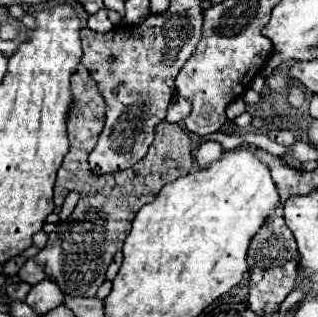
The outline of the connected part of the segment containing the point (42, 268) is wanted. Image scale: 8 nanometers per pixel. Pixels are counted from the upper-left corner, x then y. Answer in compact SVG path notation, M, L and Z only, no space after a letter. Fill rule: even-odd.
M78 65L76 73L72 75L72 93L74 93L74 107L68 117L70 153L64 157L64 163L58 169L56 191L76 191L80 195L78 203L82 205L76 207L72 217L78 221L72 219L64 221L58 227L58 237L50 237L46 247L40 249L34 257L30 257L22 265L18 277L30 285L36 285L38 281L44 279L52 279L58 281L62 293L92 297L96 295L98 287L104 283L106 279L104 273L112 263L114 255L122 249L122 243L130 233L138 209L154 201L158 191L168 181L174 181L180 175L192 171L194 141L190 133L184 131L178 123L172 125L168 121L160 121L156 125L156 137L152 141L152 147L148 149L146 157L140 163L124 171L116 171L108 175L92 175L88 167L88 155L96 147L98 135L104 129L106 103L104 97L100 97L100 89L96 87L96 81L82 65Z

